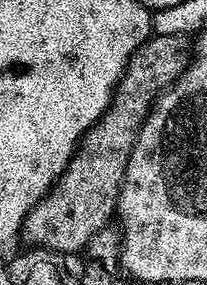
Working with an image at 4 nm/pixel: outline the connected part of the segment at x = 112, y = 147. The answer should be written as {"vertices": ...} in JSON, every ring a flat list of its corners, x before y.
{"vertices":[[154,35,145,41,145,45,138,48,137,53,129,59,129,67,118,84,113,103,109,109,101,115,101,121,93,125,85,133,77,151,73,154,73,161,67,166,67,170,57,179,51,191,33,207,29,217,25,219,23,237,26,245,39,248,49,248,53,252,68,254,85,248,92,242,93,236,101,232,101,227,110,219,114,219,117,211,117,199,123,186,123,178,127,170,127,164,131,158,131,152,135,150,137,135,141,133,141,127,145,125,145,118,153,110,158,97,163,90,172,88,173,84,183,76,189,68,191,59,191,40,187,36,159,36]]}

